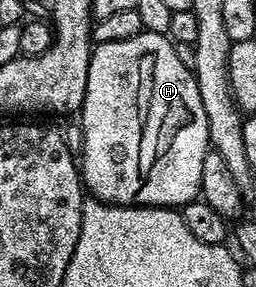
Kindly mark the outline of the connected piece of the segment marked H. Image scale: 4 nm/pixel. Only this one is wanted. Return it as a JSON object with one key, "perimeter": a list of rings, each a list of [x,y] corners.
{"perimeter":[[[143,30],[138,35],[126,38],[111,38],[108,44],[98,45],[93,59],[88,66],[87,93],[83,99],[81,117],[83,116],[83,160],[81,156],[81,180],[86,191],[96,200],[102,200],[105,204],[120,208],[134,208],[146,206],[148,208],[171,208],[190,204],[200,195],[203,179],[201,170],[205,164],[205,158],[211,148],[211,135],[209,134],[209,122],[205,114],[205,106],[201,104],[201,90],[199,81],[190,63],[187,64],[179,57],[180,49],[173,43],[170,35]]]}

